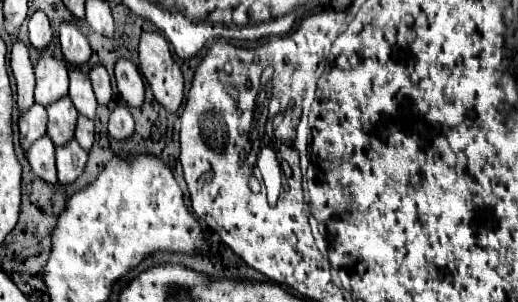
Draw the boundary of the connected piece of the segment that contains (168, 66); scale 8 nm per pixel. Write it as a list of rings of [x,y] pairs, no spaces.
[[[141,33],[139,69],[149,81],[155,99],[171,113],[183,101],[183,73],[169,51],[169,43],[161,33]]]

